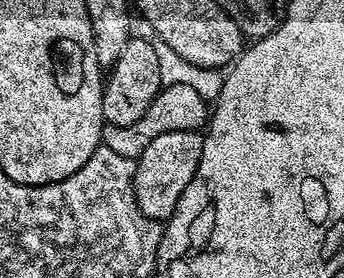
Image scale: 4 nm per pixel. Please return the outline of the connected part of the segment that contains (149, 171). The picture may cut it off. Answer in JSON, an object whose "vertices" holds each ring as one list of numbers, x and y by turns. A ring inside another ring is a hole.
{"vertices":[[194,129,166,131,166,135,150,139,146,151,142,151,142,155,135,158,134,195,138,199,142,215,152,221,167,222,174,207,178,207,178,199,182,199,182,191,186,191,186,183,190,183,190,179,194,179,194,171,198,171,203,142,204,133]]}

